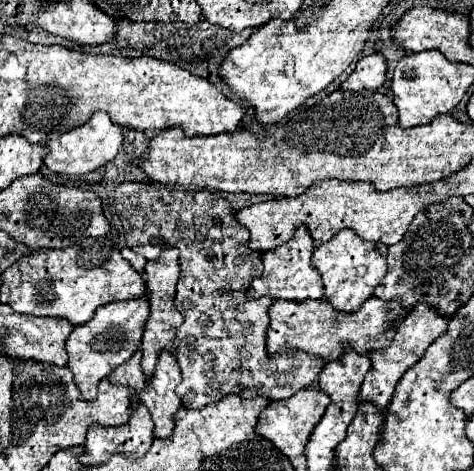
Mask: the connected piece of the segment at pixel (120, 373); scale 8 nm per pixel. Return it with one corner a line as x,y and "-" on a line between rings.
135,352
127,362
123,362
119,368
115,368
109,374
111,384
123,384
131,388
133,392
141,391
147,384
146,377
141,368
142,352

